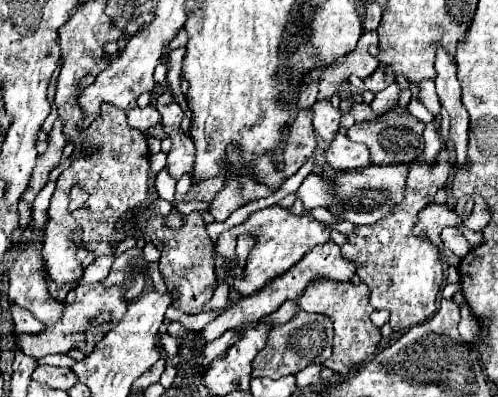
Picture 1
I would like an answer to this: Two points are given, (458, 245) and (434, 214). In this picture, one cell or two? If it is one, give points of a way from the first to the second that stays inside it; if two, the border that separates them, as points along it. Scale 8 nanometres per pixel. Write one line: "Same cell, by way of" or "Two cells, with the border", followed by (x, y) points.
Two cells, with the border (459, 227), (444, 228), (440, 238), (442, 239), (443, 247), (461, 259)

